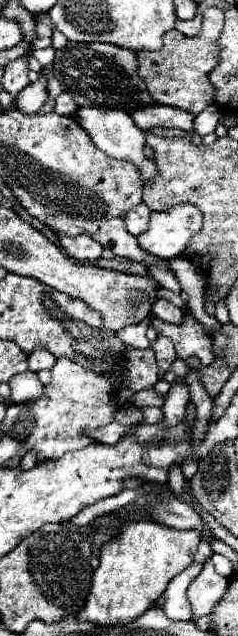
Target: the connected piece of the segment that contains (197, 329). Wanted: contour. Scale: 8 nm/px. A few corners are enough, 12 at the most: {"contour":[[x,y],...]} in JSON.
{"contour":[[189,314],[179,326],[153,318],[153,328],[173,340],[179,358],[213,360],[203,324]]}

